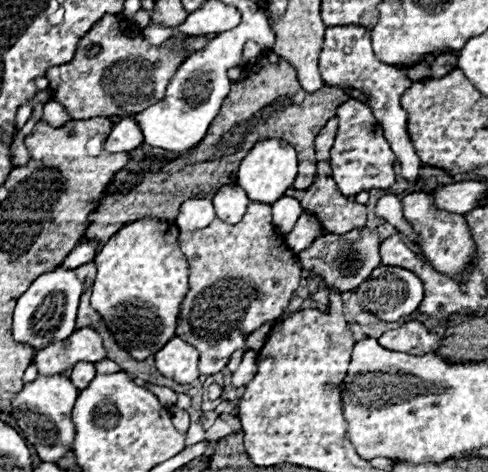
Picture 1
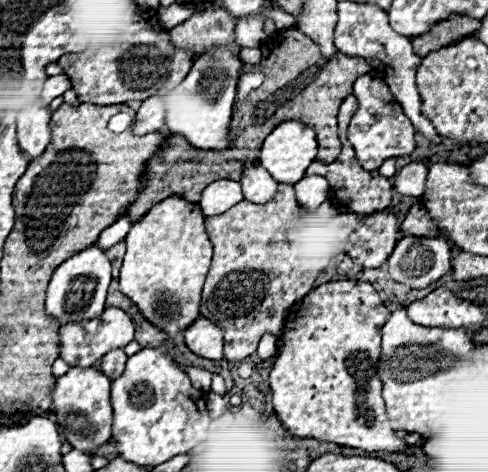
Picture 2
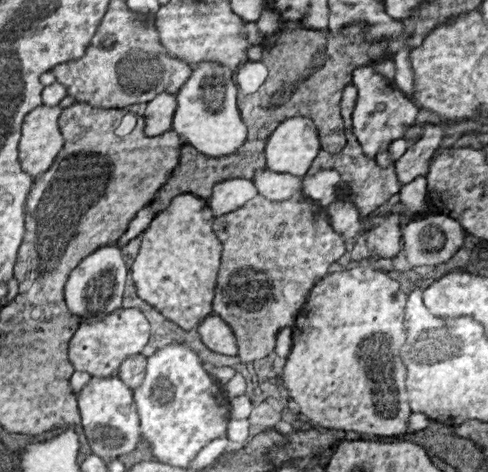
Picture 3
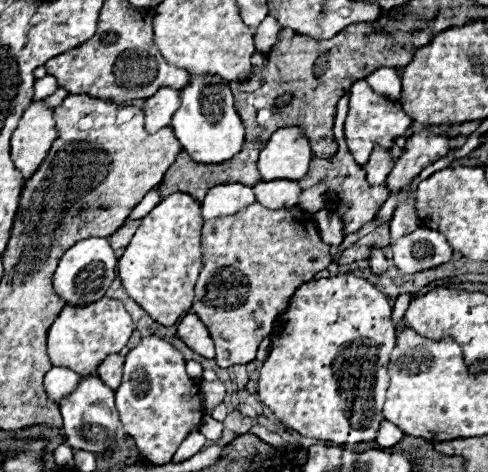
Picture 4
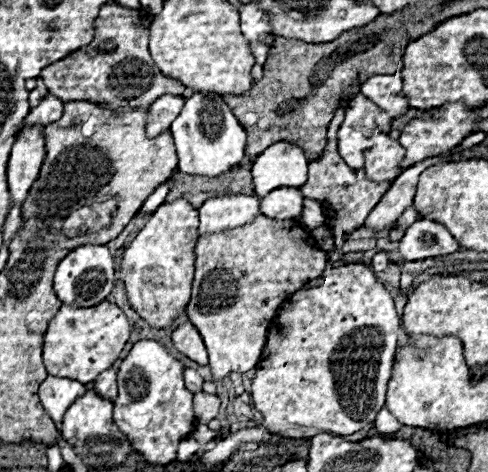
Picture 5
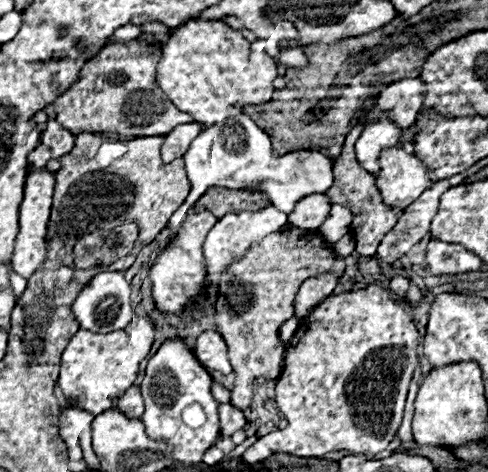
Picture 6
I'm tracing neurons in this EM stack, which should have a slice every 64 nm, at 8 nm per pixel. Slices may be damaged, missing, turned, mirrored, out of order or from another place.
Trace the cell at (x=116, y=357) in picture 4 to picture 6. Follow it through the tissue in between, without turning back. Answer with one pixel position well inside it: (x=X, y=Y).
(x=130, y=404)

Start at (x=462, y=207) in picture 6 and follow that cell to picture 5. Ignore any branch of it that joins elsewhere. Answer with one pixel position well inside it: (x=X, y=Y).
(x=466, y=196)

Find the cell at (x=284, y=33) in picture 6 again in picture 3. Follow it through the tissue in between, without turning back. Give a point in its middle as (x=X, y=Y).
(x=248, y=1)

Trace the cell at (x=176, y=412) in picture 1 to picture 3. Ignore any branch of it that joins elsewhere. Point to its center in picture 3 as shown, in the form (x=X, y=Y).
(x=241, y=407)

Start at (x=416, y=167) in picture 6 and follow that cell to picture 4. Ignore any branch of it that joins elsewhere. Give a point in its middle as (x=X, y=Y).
(x=381, y=164)

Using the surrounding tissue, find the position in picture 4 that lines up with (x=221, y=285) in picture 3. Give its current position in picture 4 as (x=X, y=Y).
(x=207, y=287)

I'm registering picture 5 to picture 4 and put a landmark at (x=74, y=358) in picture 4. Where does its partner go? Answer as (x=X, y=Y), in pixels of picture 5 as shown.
(x=71, y=366)

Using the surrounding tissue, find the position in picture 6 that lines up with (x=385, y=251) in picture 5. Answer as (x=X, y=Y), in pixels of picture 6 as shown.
(x=404, y=272)

